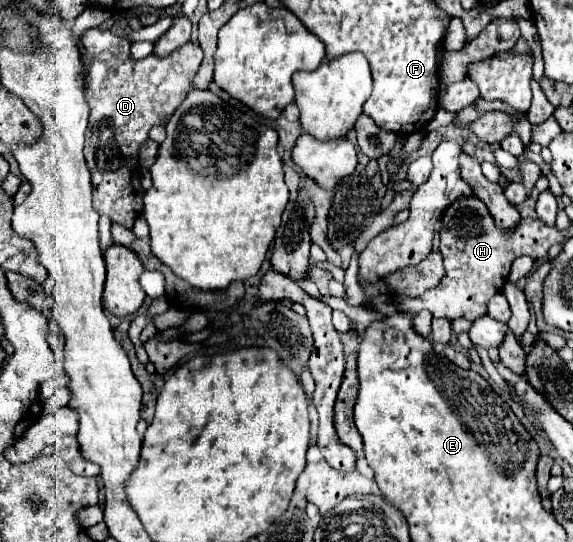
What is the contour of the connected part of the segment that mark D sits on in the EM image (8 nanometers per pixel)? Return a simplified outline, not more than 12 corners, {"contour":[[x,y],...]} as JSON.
{"contour":[[84,33],[94,209],[132,229],[138,151],[192,89],[202,49],[130,59]]}

